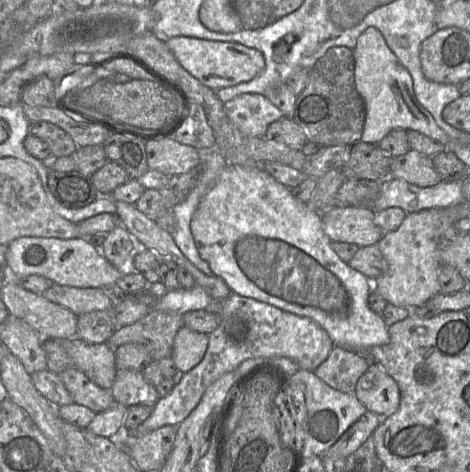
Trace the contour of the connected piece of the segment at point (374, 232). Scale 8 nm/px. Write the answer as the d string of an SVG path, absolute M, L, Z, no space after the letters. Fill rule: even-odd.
M333 206L321 217L324 233L331 241L365 247L377 244L384 234L370 207Z

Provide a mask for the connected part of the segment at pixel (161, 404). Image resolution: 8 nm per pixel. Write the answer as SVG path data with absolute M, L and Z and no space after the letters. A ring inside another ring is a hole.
M231 293L224 299L218 327L209 334L208 348L202 361L184 374L181 382L174 386L169 395L157 400L149 418L135 430L122 426L116 436L109 438L114 438L127 451L127 443L131 437L142 437L165 425L178 426L196 408L212 383L227 372L235 370L247 359L286 357L296 362L299 369L314 372L327 359L334 346L328 333L312 319Z

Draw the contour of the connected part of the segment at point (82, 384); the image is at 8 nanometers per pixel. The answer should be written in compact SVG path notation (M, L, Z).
M75 366L68 367L58 375L69 391L73 403L85 406L96 414L107 410L115 402L110 389L97 386Z

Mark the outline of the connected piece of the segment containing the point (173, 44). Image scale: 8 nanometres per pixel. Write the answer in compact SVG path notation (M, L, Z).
M185 36L172 37L165 43L182 67L212 90L248 82L265 68L265 59L259 50L239 43L210 41Z

